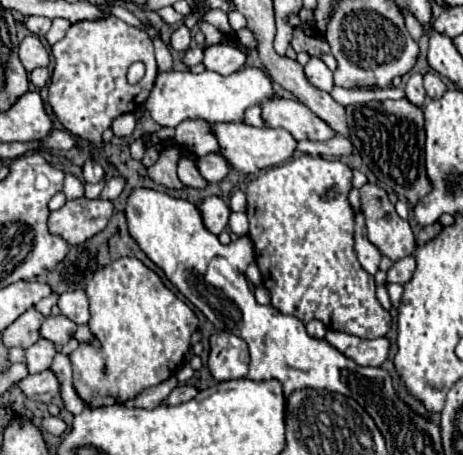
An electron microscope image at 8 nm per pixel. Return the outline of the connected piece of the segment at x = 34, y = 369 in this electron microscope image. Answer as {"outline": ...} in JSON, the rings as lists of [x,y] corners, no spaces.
{"outline":[[[40,338],[36,344],[26,348],[26,366],[30,374],[38,374],[38,370],[48,370],[54,356],[56,356],[56,346],[46,338]]]}

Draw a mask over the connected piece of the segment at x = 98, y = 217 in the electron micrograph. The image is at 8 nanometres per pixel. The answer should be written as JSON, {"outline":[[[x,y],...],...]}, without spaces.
{"outline":[[[76,198],[68,200],[60,210],[54,210],[48,220],[48,228],[52,234],[66,238],[68,244],[76,246],[98,234],[106,228],[114,206],[110,200],[88,200]]]}

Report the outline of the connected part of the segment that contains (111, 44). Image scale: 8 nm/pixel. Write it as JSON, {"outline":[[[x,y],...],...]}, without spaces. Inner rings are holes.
{"outline":[[[116,16],[102,22],[72,24],[68,34],[52,46],[52,56],[56,58],[56,64],[48,86],[48,104],[58,122],[72,136],[94,146],[102,146],[102,132],[110,128],[114,118],[142,108],[158,74],[154,46],[148,34]],[[134,62],[144,62],[146,76],[136,86],[130,86],[126,72]]]}

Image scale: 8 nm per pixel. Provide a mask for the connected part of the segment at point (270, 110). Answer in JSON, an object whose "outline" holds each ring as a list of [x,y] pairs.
{"outline":[[[272,98],[270,102],[262,104],[262,116],[270,128],[284,128],[294,136],[294,140],[324,142],[336,136],[336,132],[324,120],[320,120],[298,100]]]}

